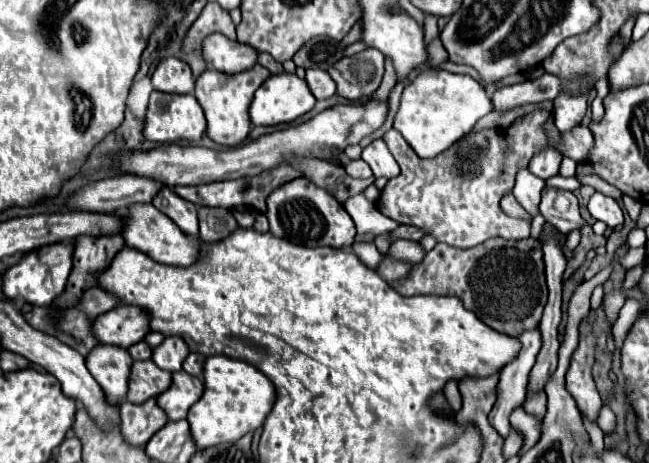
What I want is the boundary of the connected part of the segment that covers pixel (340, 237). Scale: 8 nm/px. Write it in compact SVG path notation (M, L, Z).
M306 177L294 179L280 189L272 191L268 197L266 217L270 221L270 233L274 237L286 239L294 245L304 247L350 247L356 237L356 227L346 209L324 189L316 187Z

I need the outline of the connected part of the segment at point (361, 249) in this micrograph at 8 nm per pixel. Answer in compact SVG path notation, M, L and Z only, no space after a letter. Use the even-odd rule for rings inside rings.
M356 243L356 245L354 245L354 253L364 261L364 265L368 265L368 267L372 267L372 269L376 269L376 267L380 265L382 255L380 255L380 251L376 249L374 243Z

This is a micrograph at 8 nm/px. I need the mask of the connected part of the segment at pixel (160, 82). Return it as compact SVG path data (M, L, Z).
M168 57L158 63L152 75L152 85L156 91L162 91L162 93L194 95L194 77L192 77L190 65L176 57Z

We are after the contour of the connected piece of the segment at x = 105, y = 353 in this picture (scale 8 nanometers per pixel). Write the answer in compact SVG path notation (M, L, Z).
M96 345L86 357L86 365L112 403L120 403L126 397L132 367L132 357L126 349Z

